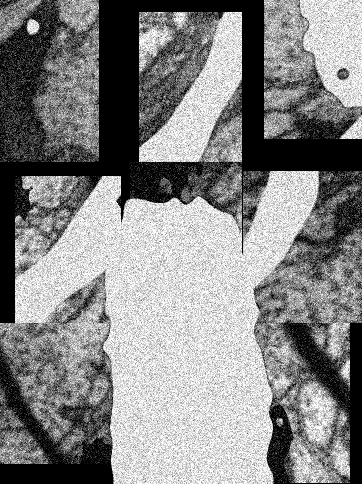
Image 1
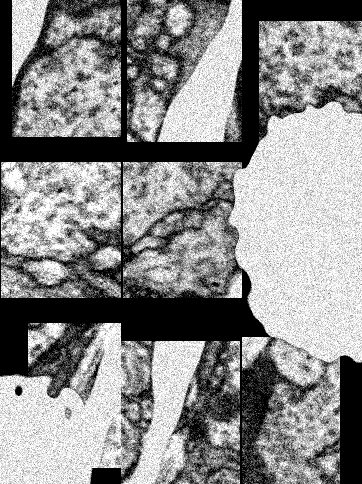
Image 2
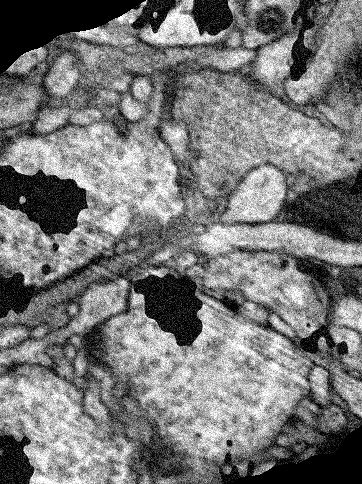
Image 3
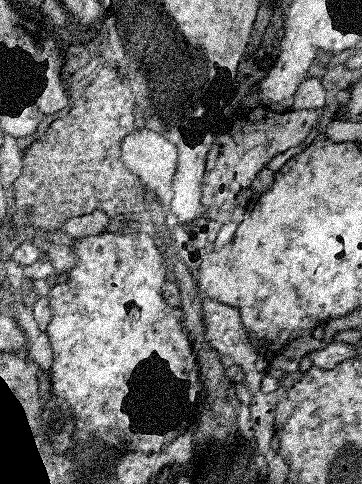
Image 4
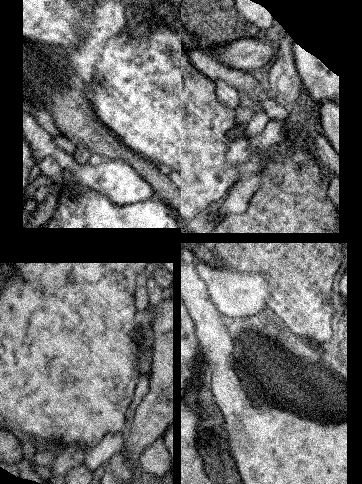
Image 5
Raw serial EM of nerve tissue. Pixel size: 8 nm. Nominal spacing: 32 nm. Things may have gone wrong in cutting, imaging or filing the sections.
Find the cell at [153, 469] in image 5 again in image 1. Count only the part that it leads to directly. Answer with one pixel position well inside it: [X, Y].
[271, 127]

